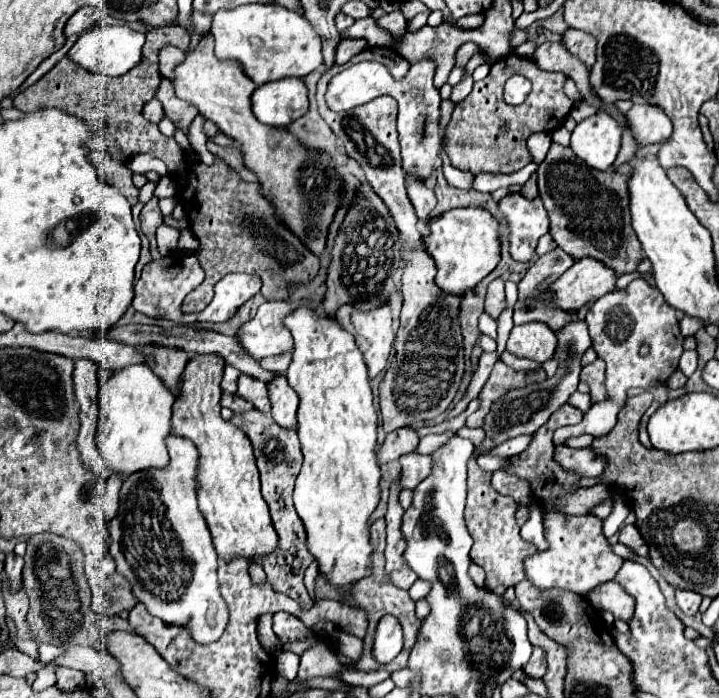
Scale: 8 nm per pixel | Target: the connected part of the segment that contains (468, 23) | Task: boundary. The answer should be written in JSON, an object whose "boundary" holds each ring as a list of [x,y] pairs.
{"boundary":[[[484,13],[466,15],[457,21],[457,25],[461,28],[478,28],[483,24],[484,20]]]}

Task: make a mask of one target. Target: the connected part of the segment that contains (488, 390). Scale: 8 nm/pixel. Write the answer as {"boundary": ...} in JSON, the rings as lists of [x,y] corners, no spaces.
{"boundary":[[[496,361],[492,375],[488,377],[488,381],[484,383],[478,399],[480,399],[480,407],[466,419],[466,427],[482,427],[484,419],[494,403],[494,399],[500,399],[502,395],[506,395],[506,391],[512,389],[520,389],[532,383],[540,383],[546,379],[546,371],[540,367],[536,371],[516,371],[512,367],[508,367],[504,361]]]}

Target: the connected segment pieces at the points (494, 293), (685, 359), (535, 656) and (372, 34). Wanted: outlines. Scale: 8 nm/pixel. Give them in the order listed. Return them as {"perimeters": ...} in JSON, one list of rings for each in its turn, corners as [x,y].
{"perimeters":[[[[498,277],[494,279],[490,285],[488,285],[488,295],[486,295],[486,313],[490,313],[494,319],[502,313],[506,305],[506,299],[504,299],[504,279]]],[[[696,349],[683,352],[678,368],[689,378],[698,366],[698,355]]],[[[534,647],[530,661],[524,665],[524,671],[530,677],[542,677],[546,673],[546,651],[542,647]]],[[[366,17],[366,19],[358,19],[354,21],[354,25],[340,33],[340,39],[366,39],[372,47],[384,47],[384,45],[392,45],[394,37],[388,33],[388,29],[382,29],[376,19]]]]}

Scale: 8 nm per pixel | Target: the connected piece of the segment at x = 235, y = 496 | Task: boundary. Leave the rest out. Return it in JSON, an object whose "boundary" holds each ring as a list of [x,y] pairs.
{"boundary":[[[194,355],[188,359],[184,367],[184,375],[180,379],[180,395],[176,397],[176,403],[172,407],[172,431],[176,431],[176,435],[180,437],[190,439],[198,449],[198,473],[196,473],[198,503],[208,523],[208,529],[212,533],[218,557],[224,561],[230,561],[232,557],[242,555],[248,561],[252,561],[264,553],[274,551],[278,543],[278,535],[272,527],[268,505],[260,495],[260,479],[258,479],[260,473],[256,467],[252,445],[248,443],[248,437],[244,435],[244,431],[240,431],[236,425],[220,417],[222,375],[224,375],[224,359],[220,359],[220,355]]]}

